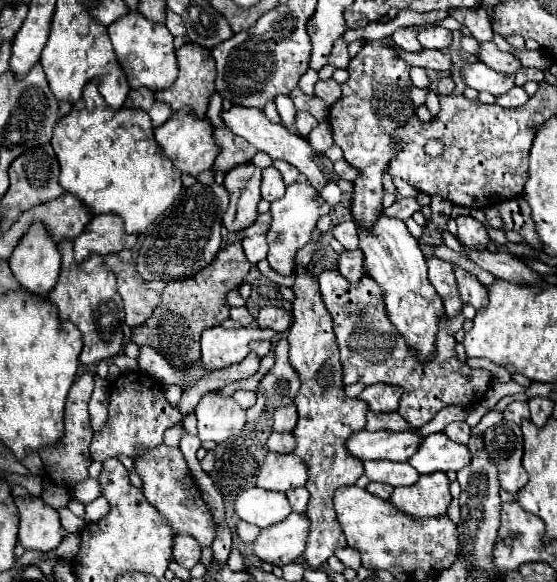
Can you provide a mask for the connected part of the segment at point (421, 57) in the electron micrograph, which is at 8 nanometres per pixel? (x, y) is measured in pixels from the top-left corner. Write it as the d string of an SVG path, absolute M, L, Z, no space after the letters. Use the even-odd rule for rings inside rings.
M397 48L399 56L411 64L411 66L423 66L423 68L431 68L431 70L441 70L441 72L451 72L453 70L453 62L449 56L445 56L439 50L421 50L417 54L409 54L409 52L401 52Z

